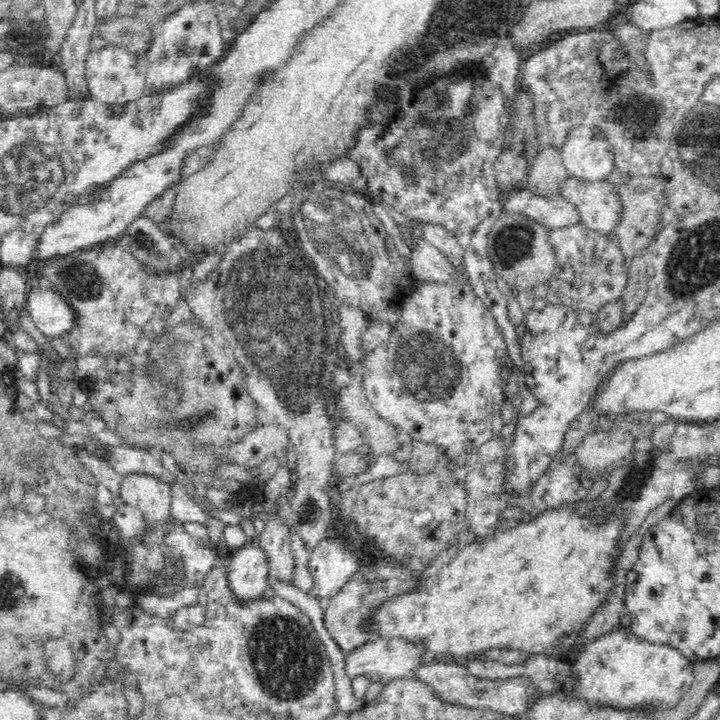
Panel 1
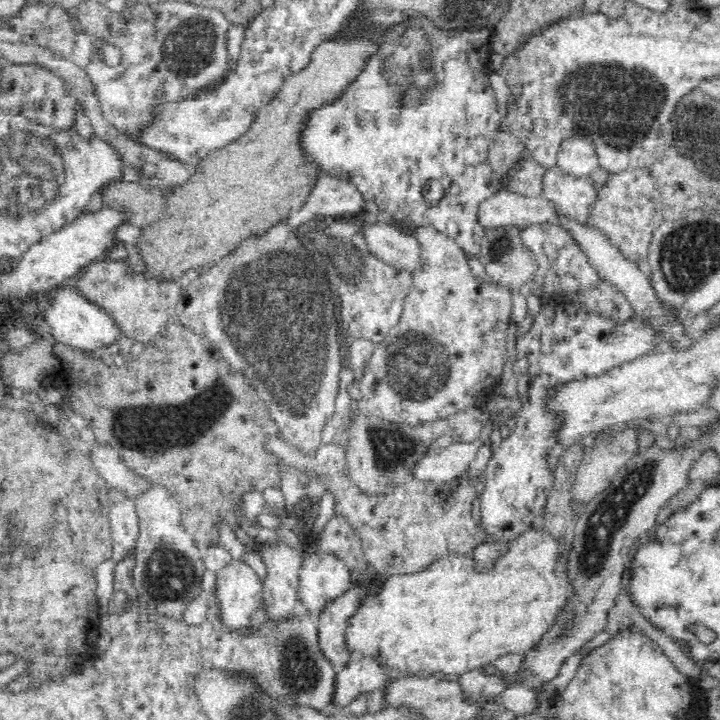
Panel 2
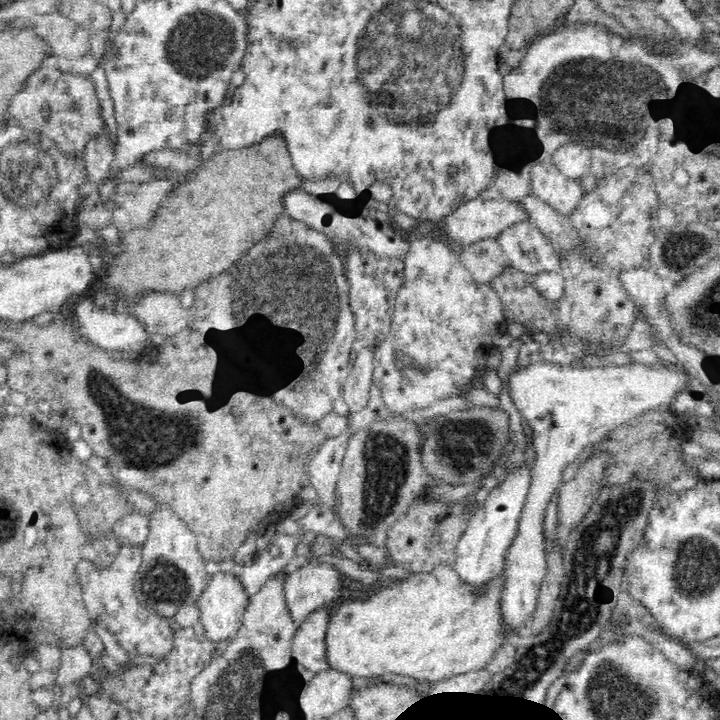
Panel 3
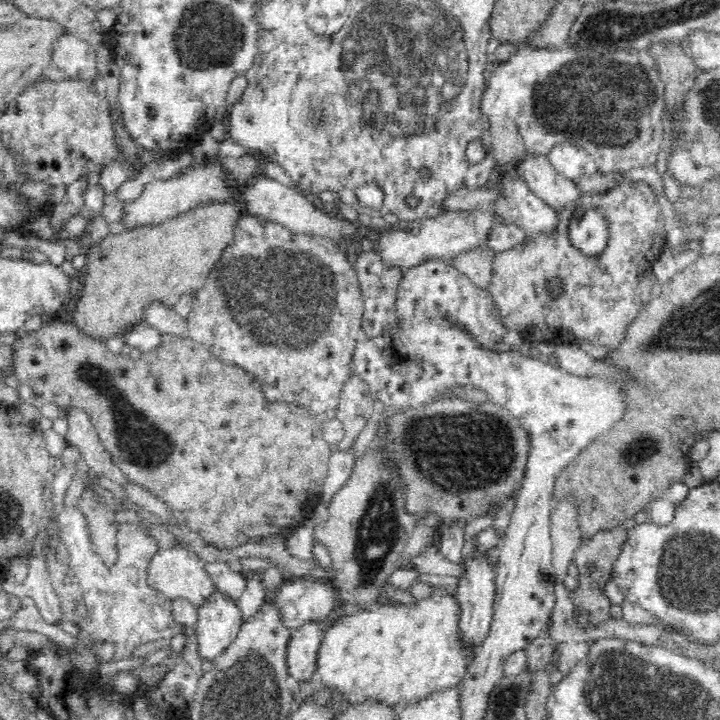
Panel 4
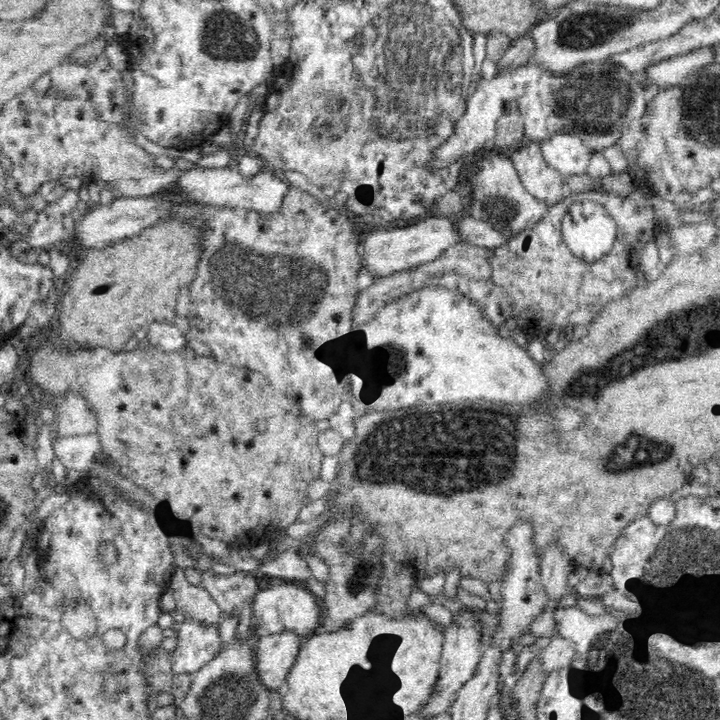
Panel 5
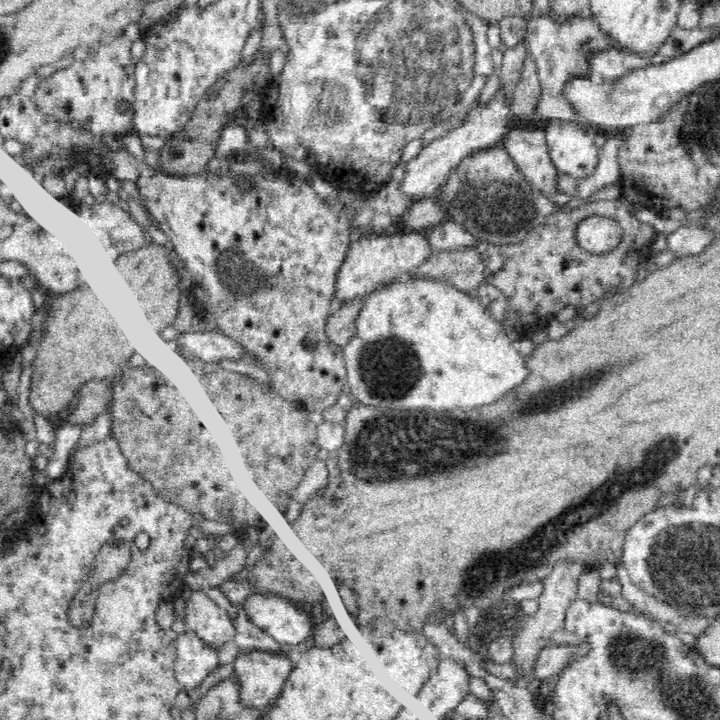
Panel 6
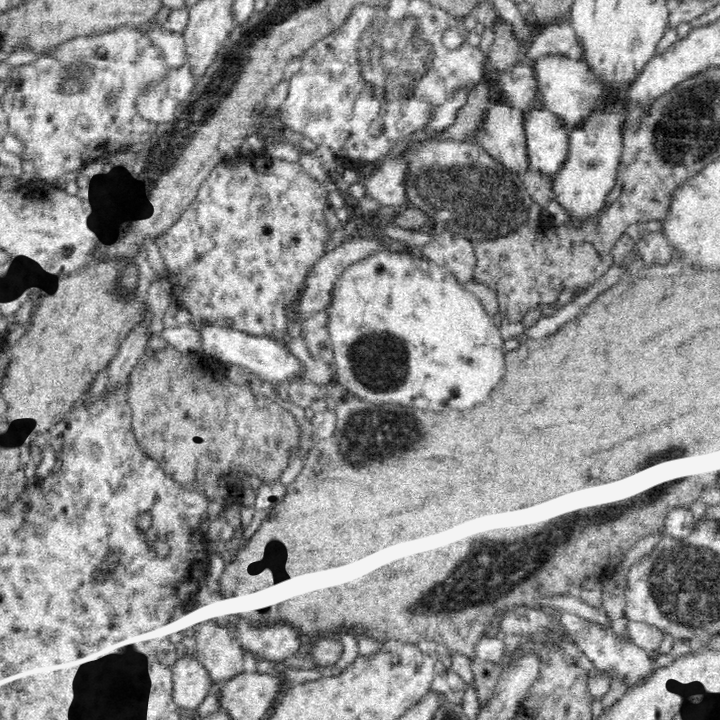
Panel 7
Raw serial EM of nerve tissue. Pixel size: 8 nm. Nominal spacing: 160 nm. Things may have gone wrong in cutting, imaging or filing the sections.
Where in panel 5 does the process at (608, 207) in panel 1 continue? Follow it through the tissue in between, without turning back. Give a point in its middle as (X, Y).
(541, 181)

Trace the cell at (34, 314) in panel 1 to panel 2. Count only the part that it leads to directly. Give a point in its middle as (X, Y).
(72, 321)

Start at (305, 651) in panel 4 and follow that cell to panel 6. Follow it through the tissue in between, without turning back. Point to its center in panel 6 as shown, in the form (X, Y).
(263, 675)

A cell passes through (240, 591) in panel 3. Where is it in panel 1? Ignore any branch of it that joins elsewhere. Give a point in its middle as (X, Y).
(248, 568)

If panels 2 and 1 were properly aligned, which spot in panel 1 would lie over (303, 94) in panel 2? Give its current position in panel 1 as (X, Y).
(305, 78)

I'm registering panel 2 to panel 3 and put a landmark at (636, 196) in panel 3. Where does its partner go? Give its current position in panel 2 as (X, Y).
(640, 196)

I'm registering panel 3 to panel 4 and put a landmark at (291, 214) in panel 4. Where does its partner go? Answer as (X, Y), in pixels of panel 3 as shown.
(298, 214)

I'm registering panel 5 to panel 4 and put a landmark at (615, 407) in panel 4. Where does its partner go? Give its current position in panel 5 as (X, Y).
(614, 409)

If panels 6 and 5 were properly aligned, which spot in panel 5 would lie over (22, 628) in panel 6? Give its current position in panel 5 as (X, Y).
(17, 629)

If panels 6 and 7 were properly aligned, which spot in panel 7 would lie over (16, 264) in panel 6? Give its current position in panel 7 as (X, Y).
(17, 242)

